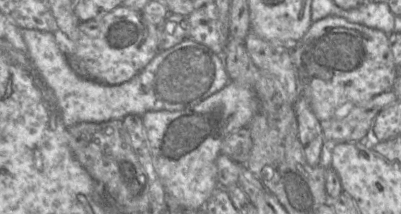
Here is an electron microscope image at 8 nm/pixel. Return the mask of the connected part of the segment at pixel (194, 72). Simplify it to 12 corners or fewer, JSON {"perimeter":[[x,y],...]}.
{"perimeter":[[20,30],[66,127],[183,110],[230,82],[189,37],[129,81],[80,77],[54,33]]}

